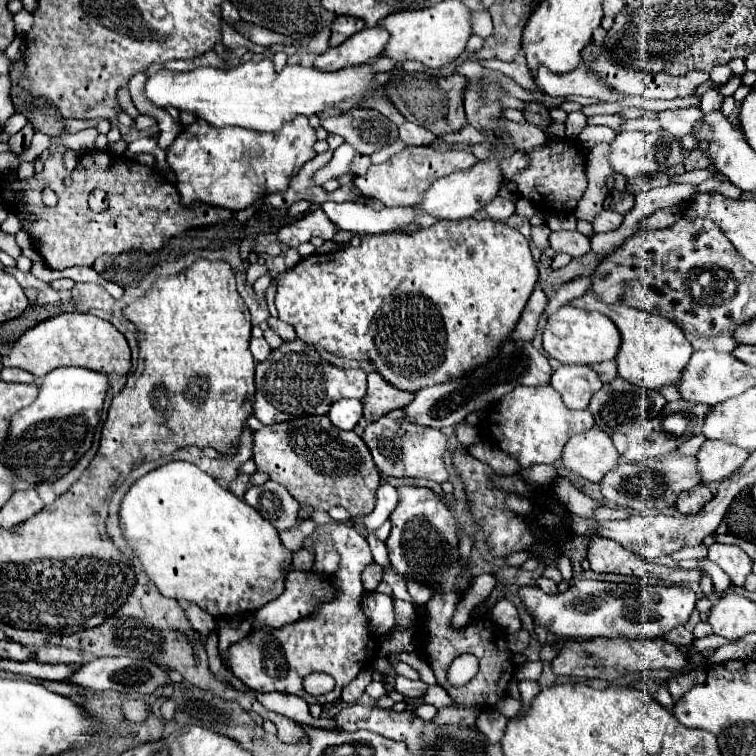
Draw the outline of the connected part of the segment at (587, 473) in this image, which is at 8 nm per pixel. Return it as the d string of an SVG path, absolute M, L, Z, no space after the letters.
M591 428L583 434L569 438L563 448L563 466L571 472L591 480L601 482L607 472L611 472L619 462L619 452L607 432Z

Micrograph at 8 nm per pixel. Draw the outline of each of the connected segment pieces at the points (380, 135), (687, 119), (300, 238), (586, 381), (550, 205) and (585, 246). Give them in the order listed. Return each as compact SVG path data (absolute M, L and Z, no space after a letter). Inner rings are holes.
M357 108L335 118L321 120L327 132L339 134L359 154L373 154L397 140L397 126L381 112L371 108Z
M681 108L681 110L665 110L659 112L659 122L663 130L669 130L675 138L681 138L689 132L693 132L695 124L701 122L705 114L701 108Z
M319 208L315 212L305 214L303 218L295 220L289 226L283 226L279 230L279 242L285 246L299 246L303 242L309 242L313 236L321 236L323 240L331 240L339 232L337 224L333 224L325 212Z
M559 366L551 376L551 386L561 394L569 408L581 410L589 406L591 396L603 382L591 366Z
M551 140L543 146L537 146L529 152L531 164L527 170L517 172L511 182L515 182L517 190L527 198L539 212L551 214L567 214L573 212L579 200L587 190L585 176L585 150L575 140Z
M577 230L575 232L551 232L549 244L555 252L565 252L573 258L579 258L591 250L591 240L583 234L579 234Z

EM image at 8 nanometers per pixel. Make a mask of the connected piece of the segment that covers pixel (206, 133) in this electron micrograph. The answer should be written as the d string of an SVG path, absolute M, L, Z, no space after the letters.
M297 116L283 124L279 132L271 134L239 126L213 128L209 122L197 118L179 132L175 142L167 148L167 164L177 176L183 206L203 202L209 206L243 210L265 194L283 192L293 174L315 156L315 142L315 130L305 116Z

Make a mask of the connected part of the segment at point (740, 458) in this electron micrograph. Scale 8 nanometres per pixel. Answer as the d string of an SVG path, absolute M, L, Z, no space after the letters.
M707 440L701 446L697 458L699 458L701 478L707 484L711 484L729 478L733 472L737 472L743 466L743 462L749 458L749 452L733 444L725 444L721 440Z

